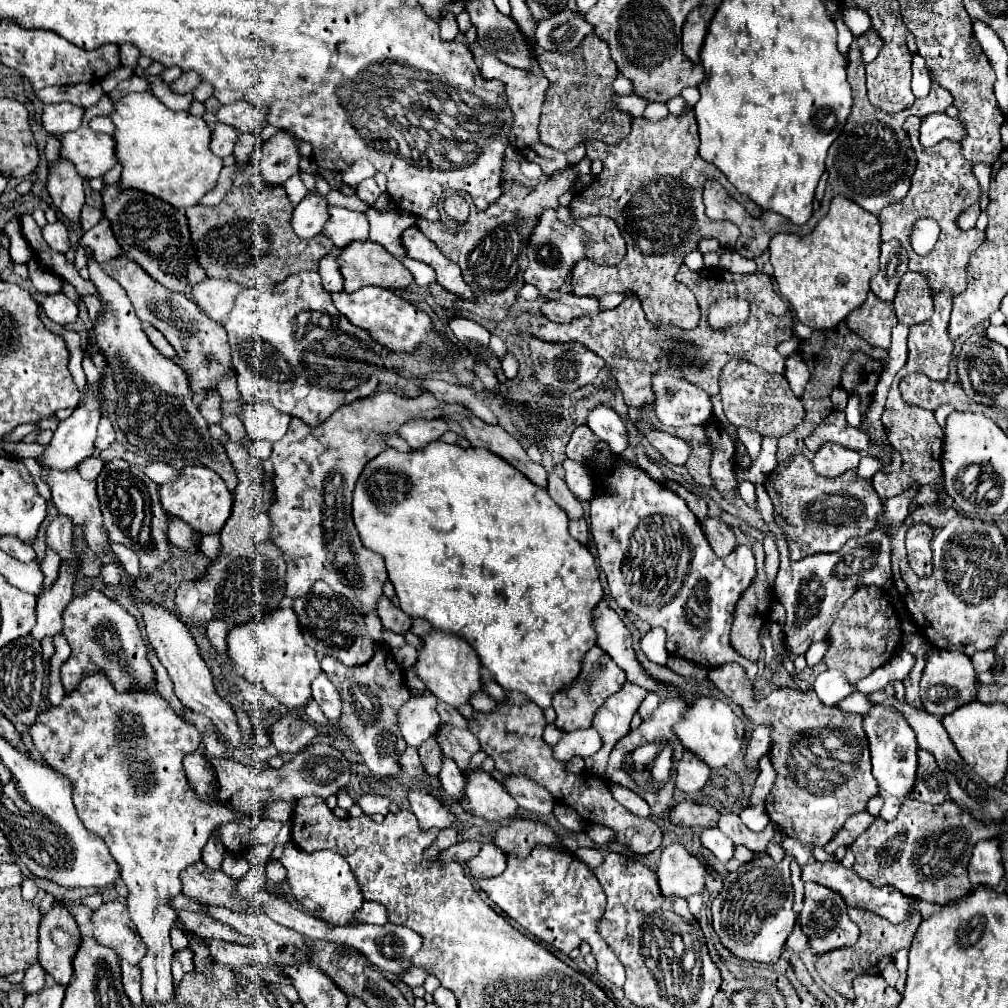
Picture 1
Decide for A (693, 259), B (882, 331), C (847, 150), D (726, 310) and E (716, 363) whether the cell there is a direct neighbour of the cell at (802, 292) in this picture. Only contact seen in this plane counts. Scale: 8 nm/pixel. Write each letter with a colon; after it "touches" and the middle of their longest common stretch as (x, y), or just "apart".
A: apart
B: touches (857, 306)
C: touches (851, 201)
D: apart
E: touches (782, 296)

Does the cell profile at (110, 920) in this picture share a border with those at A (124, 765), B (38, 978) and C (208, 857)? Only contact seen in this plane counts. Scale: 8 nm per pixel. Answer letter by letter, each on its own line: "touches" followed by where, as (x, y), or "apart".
A: touches (136, 931)
B: apart
C: apart

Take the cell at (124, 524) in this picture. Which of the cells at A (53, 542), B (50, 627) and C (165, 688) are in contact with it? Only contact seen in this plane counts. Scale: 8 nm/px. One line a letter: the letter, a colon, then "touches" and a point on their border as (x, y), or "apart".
A: apart
B: apart
C: apart

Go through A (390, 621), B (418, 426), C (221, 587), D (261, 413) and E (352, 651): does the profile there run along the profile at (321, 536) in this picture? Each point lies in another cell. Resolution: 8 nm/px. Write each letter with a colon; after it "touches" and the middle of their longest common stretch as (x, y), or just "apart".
A: touches (377, 602)
B: touches (423, 419)
C: touches (280, 552)
D: touches (287, 427)
E: touches (348, 598)

